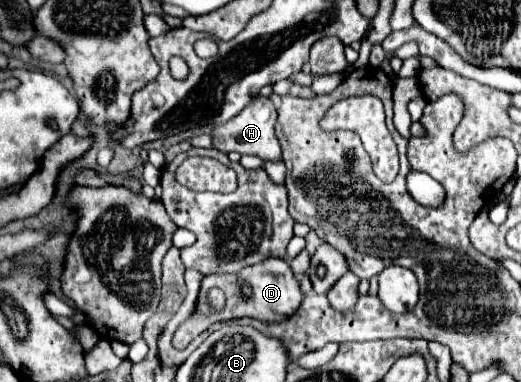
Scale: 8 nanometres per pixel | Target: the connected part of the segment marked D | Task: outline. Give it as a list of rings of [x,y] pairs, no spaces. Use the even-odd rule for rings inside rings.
[[[268,257],[256,265],[240,269],[238,273],[220,273],[220,285],[228,299],[228,319],[254,317],[262,321],[284,321],[302,303],[300,283],[296,281],[290,265],[284,259]]]

